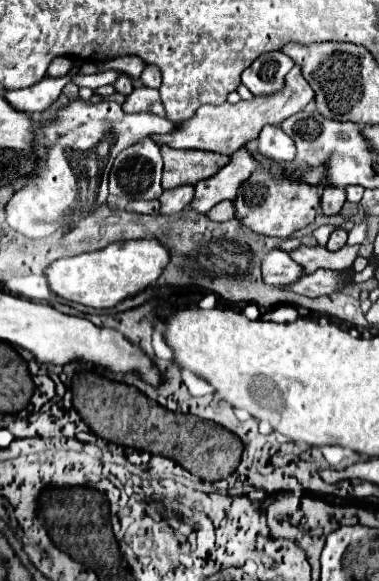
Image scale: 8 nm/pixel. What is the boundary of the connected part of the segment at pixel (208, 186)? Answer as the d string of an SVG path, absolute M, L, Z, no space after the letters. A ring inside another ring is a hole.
M241 146L231 156L225 168L221 168L215 176L195 184L195 198L191 202L191 208L195 208L201 214L207 214L217 202L233 200L241 182L245 182L245 178L249 178L249 174L257 168L257 158L253 158L247 146Z

